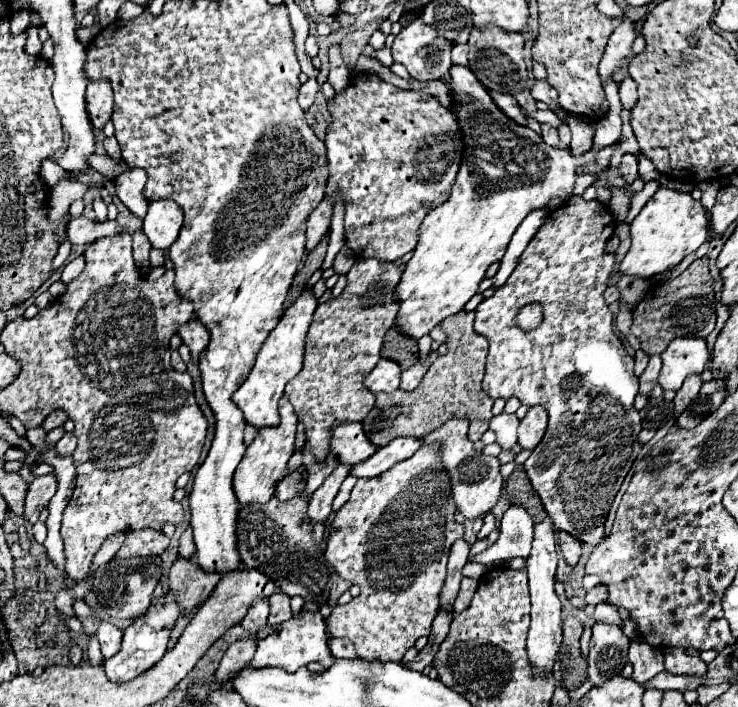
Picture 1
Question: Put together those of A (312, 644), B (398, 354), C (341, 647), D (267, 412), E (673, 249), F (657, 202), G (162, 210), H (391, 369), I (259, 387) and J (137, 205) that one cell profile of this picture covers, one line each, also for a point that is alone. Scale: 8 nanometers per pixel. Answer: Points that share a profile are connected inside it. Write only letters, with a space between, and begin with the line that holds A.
A
B
C
D I
E F
G
H
J

